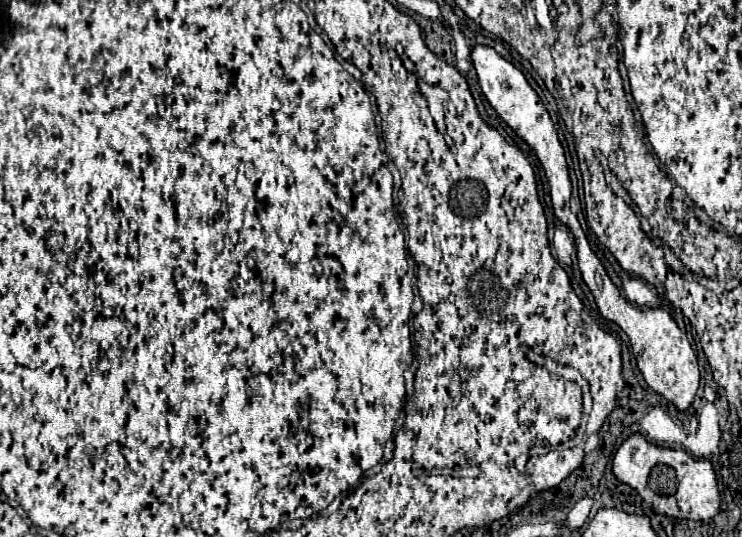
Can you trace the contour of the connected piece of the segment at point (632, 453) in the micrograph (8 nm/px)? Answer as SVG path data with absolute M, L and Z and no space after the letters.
M640 433L630 435L614 455L614 475L652 505L658 515L706 521L720 511L716 475L708 459L694 459L682 449L664 449L648 443Z

